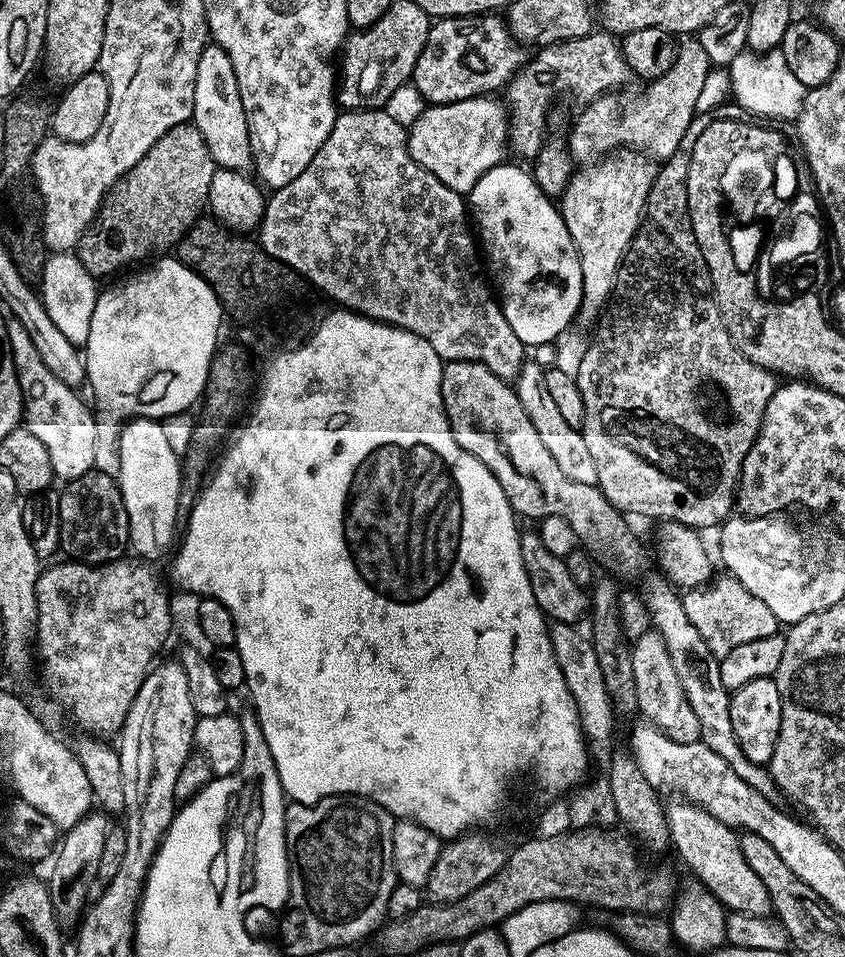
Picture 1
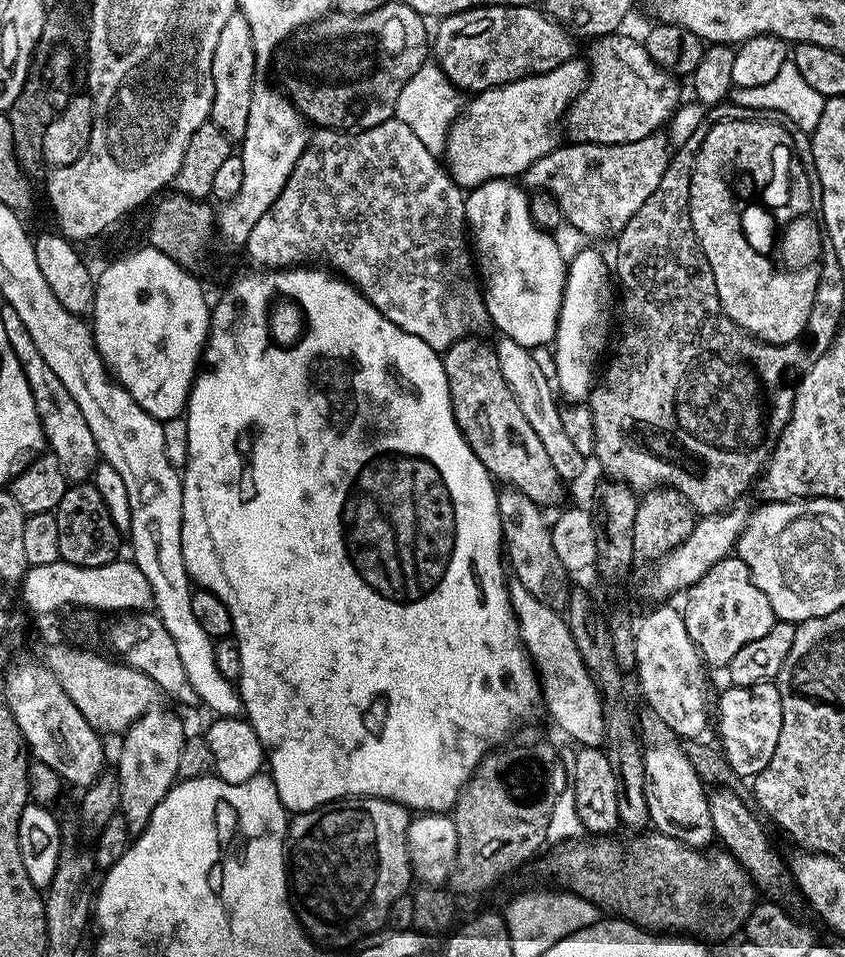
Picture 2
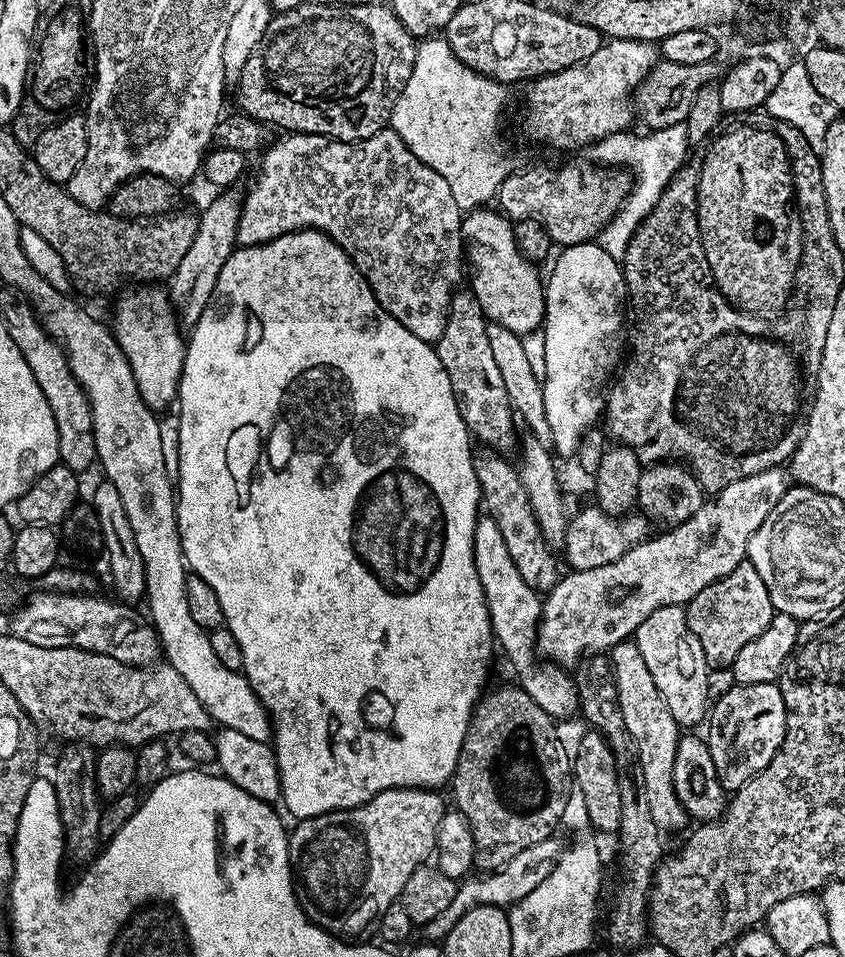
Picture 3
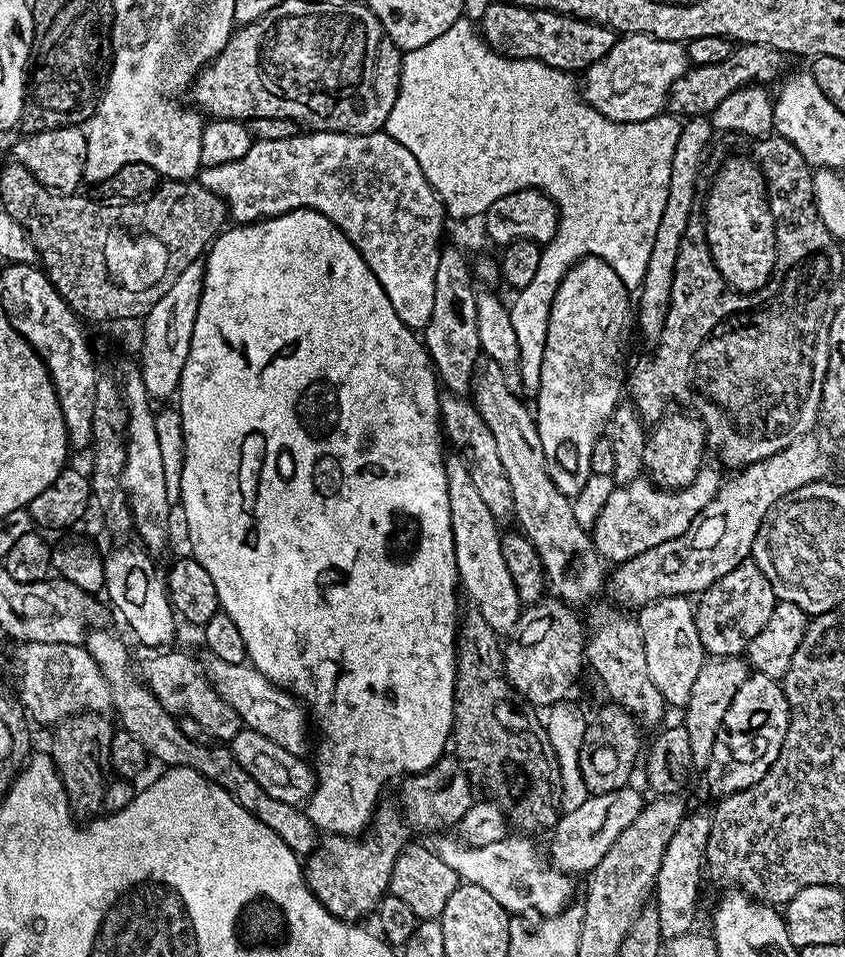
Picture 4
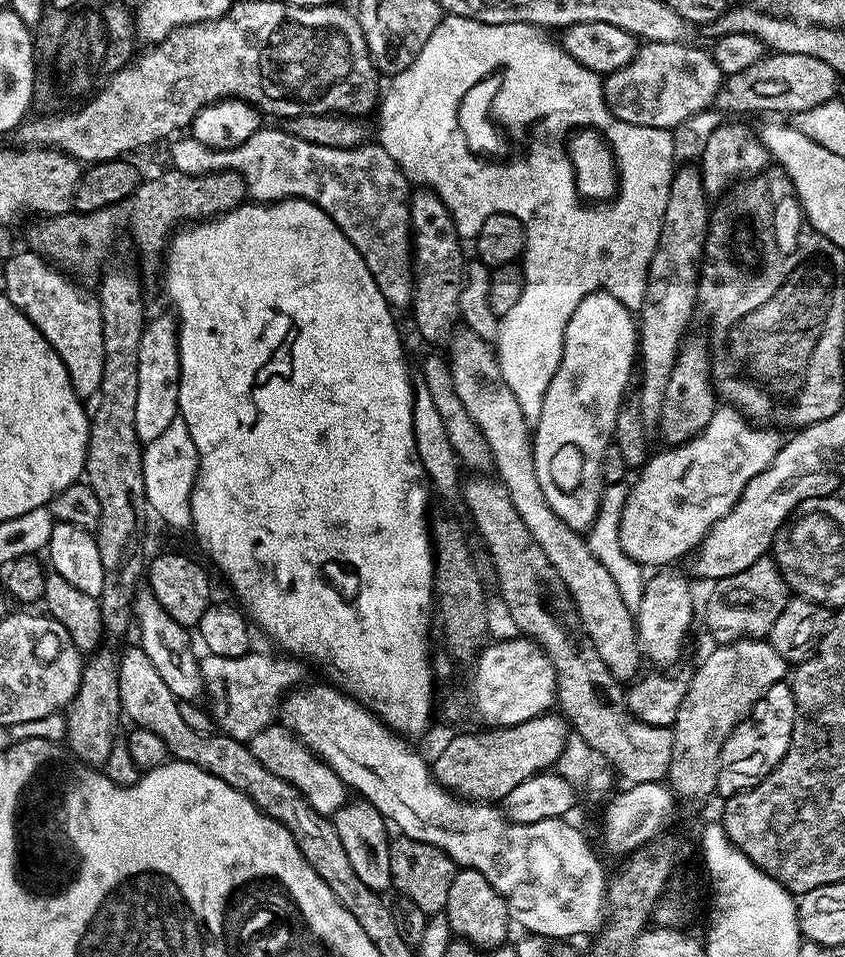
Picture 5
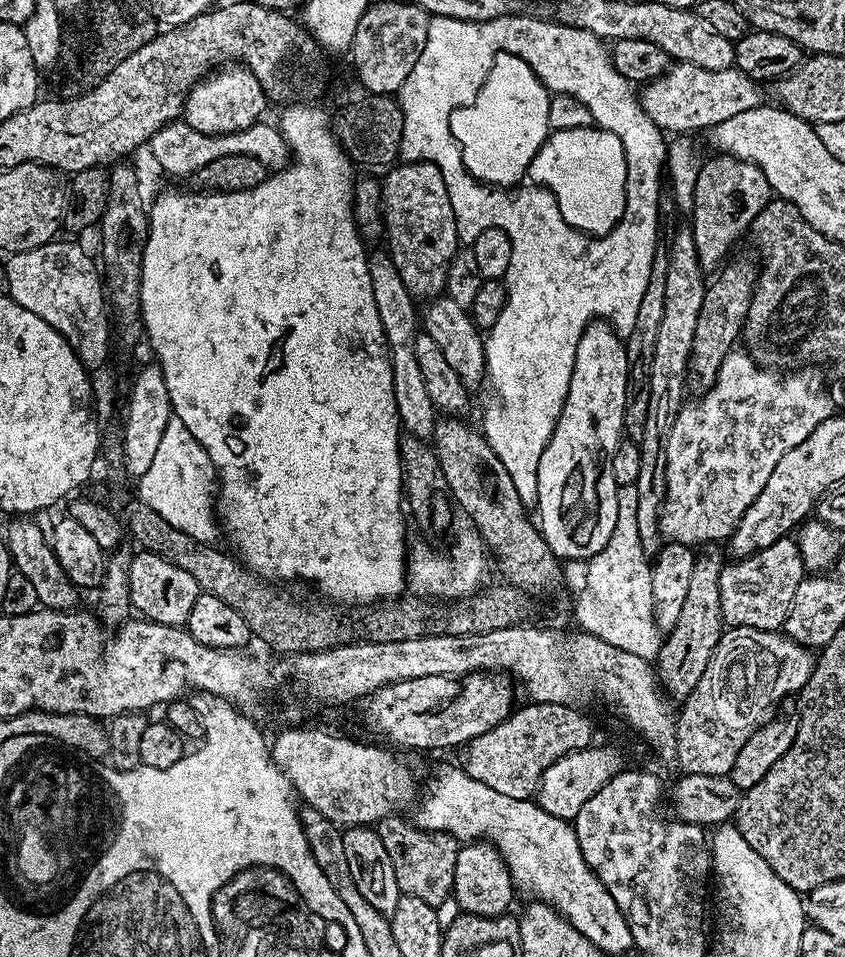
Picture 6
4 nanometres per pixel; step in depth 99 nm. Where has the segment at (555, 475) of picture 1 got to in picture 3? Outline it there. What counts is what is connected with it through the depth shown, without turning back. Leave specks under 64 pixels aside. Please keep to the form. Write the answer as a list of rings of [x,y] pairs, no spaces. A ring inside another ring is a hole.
[[[470,290],[457,291],[452,297],[452,310],[448,314],[446,330],[442,330],[442,338],[436,341],[434,347],[446,370],[446,378],[450,378],[450,390],[454,390],[458,410],[469,433],[477,441],[480,439],[481,445],[508,454],[518,444],[517,421],[506,394],[506,386],[502,382],[502,373],[498,371],[494,354],[490,350],[488,326],[489,321],[482,306],[476,301],[476,295]]]

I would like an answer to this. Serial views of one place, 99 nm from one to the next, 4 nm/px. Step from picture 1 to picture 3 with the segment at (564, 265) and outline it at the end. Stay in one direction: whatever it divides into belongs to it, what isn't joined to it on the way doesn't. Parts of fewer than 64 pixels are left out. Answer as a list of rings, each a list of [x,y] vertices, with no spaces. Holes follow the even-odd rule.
[[[485,206],[469,211],[460,221],[460,237],[464,240],[464,254],[470,265],[470,291],[476,295],[476,301],[482,306],[485,317],[493,324],[500,324],[506,330],[518,334],[521,338],[529,332],[539,329],[544,322],[542,313],[542,297],[545,281],[541,269],[526,259],[516,241],[516,229],[513,221],[503,212]]]

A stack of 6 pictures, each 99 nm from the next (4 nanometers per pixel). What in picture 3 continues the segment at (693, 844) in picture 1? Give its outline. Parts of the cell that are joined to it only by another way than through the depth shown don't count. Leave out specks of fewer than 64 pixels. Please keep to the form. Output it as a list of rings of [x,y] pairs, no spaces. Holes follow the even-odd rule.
[[[634,642],[614,646],[610,653],[612,672],[618,686],[618,706],[622,706],[622,718],[626,718],[626,730],[636,744],[636,759],[644,775],[644,793],[650,805],[650,818],[661,830],[680,828],[689,823],[690,817],[674,788],[674,758],[678,754],[678,742],[682,729],[677,724],[670,706],[662,698],[654,678],[646,667],[646,658]]]

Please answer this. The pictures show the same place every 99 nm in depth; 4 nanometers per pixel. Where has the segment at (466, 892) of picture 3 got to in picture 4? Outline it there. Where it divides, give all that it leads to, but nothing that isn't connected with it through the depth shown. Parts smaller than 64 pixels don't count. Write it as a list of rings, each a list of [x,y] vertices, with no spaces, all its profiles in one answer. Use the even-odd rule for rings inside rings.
[[[629,786],[610,794],[589,795],[581,806],[567,809],[551,833],[553,836],[548,853],[551,867],[565,874],[580,871],[586,874],[595,869],[618,836],[637,820],[638,814],[646,806],[646,799],[635,788]]]

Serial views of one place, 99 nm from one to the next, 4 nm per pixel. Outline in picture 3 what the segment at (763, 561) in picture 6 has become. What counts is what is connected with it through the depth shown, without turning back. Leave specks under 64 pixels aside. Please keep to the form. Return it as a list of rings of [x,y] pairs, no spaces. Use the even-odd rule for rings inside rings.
[[[747,562],[734,566],[730,574],[706,586],[706,590],[699,592],[686,605],[686,611],[690,630],[694,638],[702,642],[702,654],[706,654],[706,662],[712,670],[731,669],[734,658],[738,658],[738,650],[742,650],[746,642],[754,642],[754,638],[770,626],[774,615],[766,582],[762,582],[758,570]]]

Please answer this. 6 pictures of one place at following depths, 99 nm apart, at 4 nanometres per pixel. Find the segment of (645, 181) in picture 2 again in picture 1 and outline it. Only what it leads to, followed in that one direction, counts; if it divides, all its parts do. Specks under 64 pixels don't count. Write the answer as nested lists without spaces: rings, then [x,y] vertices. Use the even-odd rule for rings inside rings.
[[[699,39],[685,40],[688,41],[685,44],[683,41],[679,45],[674,66],[670,66],[670,70],[666,70],[662,78],[651,81],[645,87],[648,89],[641,96],[624,101],[620,94],[605,94],[579,109],[580,117],[577,118],[576,125],[572,128],[572,134],[568,134],[566,138],[568,153],[572,155],[573,161],[592,162],[625,148],[635,150],[640,154],[647,154],[653,161],[663,162],[670,158],[670,154],[674,154],[674,150],[678,150],[678,142],[682,142],[682,134],[686,134],[686,126],[690,126],[692,119],[698,115],[696,111],[698,94],[702,94],[702,86],[710,83],[710,77],[708,77],[710,65],[706,58],[706,50],[702,50]]]

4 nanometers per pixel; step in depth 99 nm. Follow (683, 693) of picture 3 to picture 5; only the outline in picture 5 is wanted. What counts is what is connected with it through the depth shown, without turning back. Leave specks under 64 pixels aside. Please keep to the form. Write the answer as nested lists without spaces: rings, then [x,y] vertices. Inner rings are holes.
[[[656,570],[644,582],[641,604],[635,610],[636,633],[645,657],[653,660],[654,665],[676,664],[684,652],[684,639],[692,624],[692,588],[688,580],[676,570]]]

